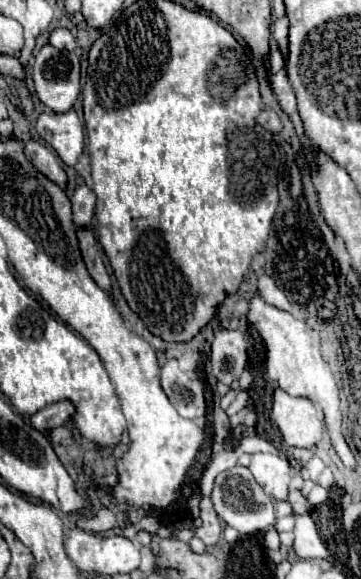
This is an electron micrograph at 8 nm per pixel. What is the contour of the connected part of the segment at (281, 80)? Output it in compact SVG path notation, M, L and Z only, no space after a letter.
M281 69L279 73L271 75L269 83L271 83L271 89L273 89L273 93L275 93L281 109L283 109L289 117L295 115L295 113L297 113L297 101L295 101L295 91L293 91L293 87L291 87L289 81L287 81L287 71Z

